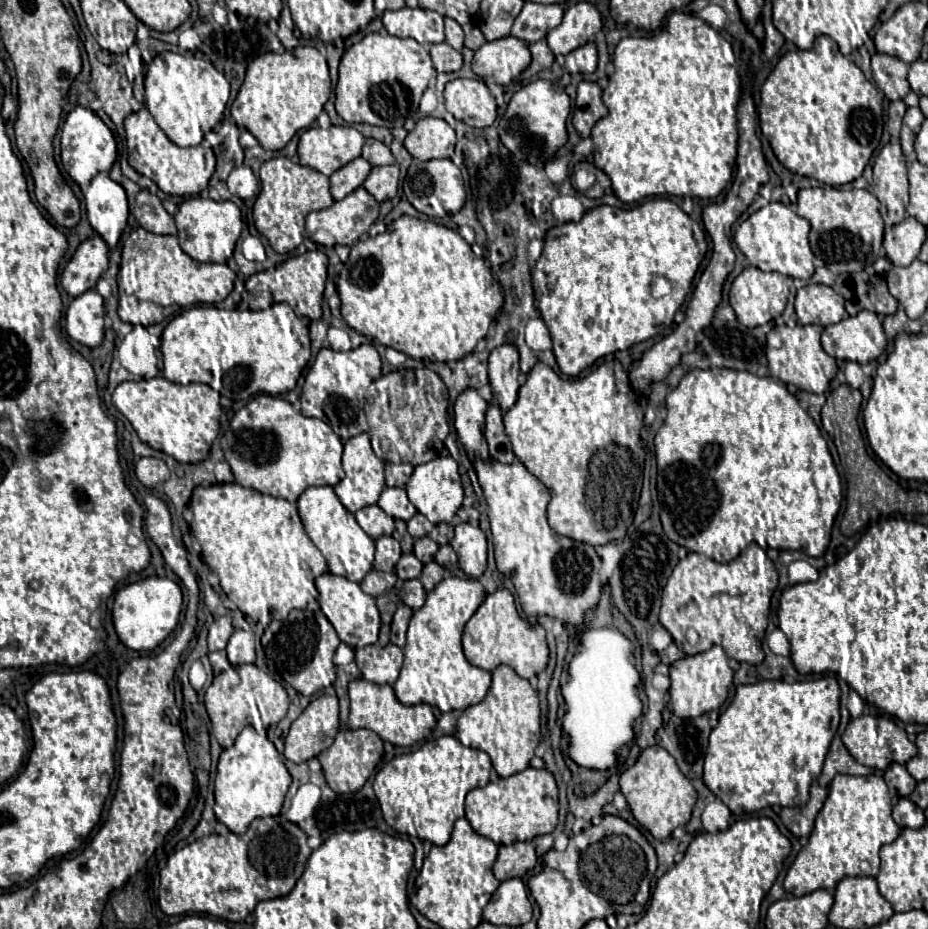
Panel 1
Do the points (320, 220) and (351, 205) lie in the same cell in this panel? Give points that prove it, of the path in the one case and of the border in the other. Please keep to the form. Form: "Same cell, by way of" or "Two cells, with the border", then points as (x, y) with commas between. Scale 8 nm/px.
Same cell, by way of (338, 218)

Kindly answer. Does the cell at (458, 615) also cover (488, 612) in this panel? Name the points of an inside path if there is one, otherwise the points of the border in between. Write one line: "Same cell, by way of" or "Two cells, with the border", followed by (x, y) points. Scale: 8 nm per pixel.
Two cells, with the border (487, 593), (486, 599), (465, 625), (462, 646), (465, 657), (471, 665), (492, 672)

